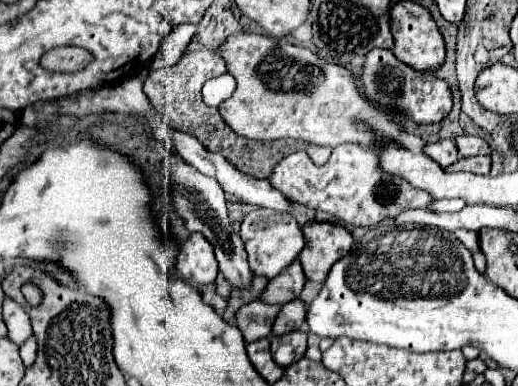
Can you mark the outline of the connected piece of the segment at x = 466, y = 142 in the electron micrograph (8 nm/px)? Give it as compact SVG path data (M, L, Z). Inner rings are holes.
M460 135L456 137L456 147L460 157L472 157L472 155L490 155L490 145L474 135Z

